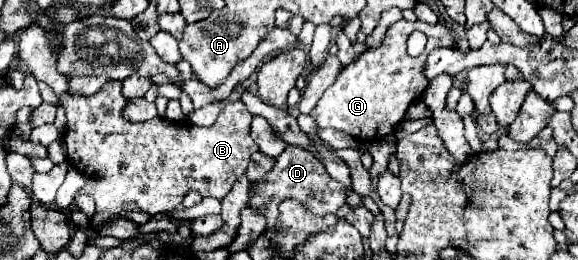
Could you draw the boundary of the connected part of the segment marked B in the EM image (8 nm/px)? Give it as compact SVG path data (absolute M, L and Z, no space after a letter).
M35 24L25 28L19 34L17 58L31 68L37 81L53 86L55 94L61 96L67 114L67 132L63 134L67 158L77 170L89 176L83 192L91 194L97 204L97 212L91 218L95 230L125 216L123 208L127 204L135 204L155 216L177 208L191 190L221 200L235 180L245 174L249 156L259 148L249 136L251 114L243 102L227 104L211 128L199 128L195 124L185 126L183 122L175 124L165 118L153 118L145 124L125 124L125 120L121 120L121 104L113 102L113 96L123 96L121 80L109 80L101 92L89 98L65 96L67 86L65 78L55 68L55 56L49 48L51 38L49 32Z

